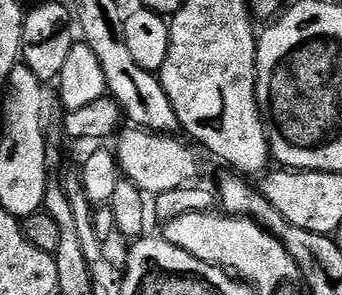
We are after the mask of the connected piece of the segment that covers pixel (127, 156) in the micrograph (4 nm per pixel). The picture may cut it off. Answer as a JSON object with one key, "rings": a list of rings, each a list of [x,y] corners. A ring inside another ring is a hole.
{"rings":[[[128,127],[125,133],[124,131],[125,129],[119,134],[120,142],[114,145],[121,174],[135,183],[146,195],[174,191],[197,180],[195,177],[200,169],[200,161],[196,158],[197,150],[187,140],[179,141],[179,136],[152,133],[149,129],[139,127]]]}

